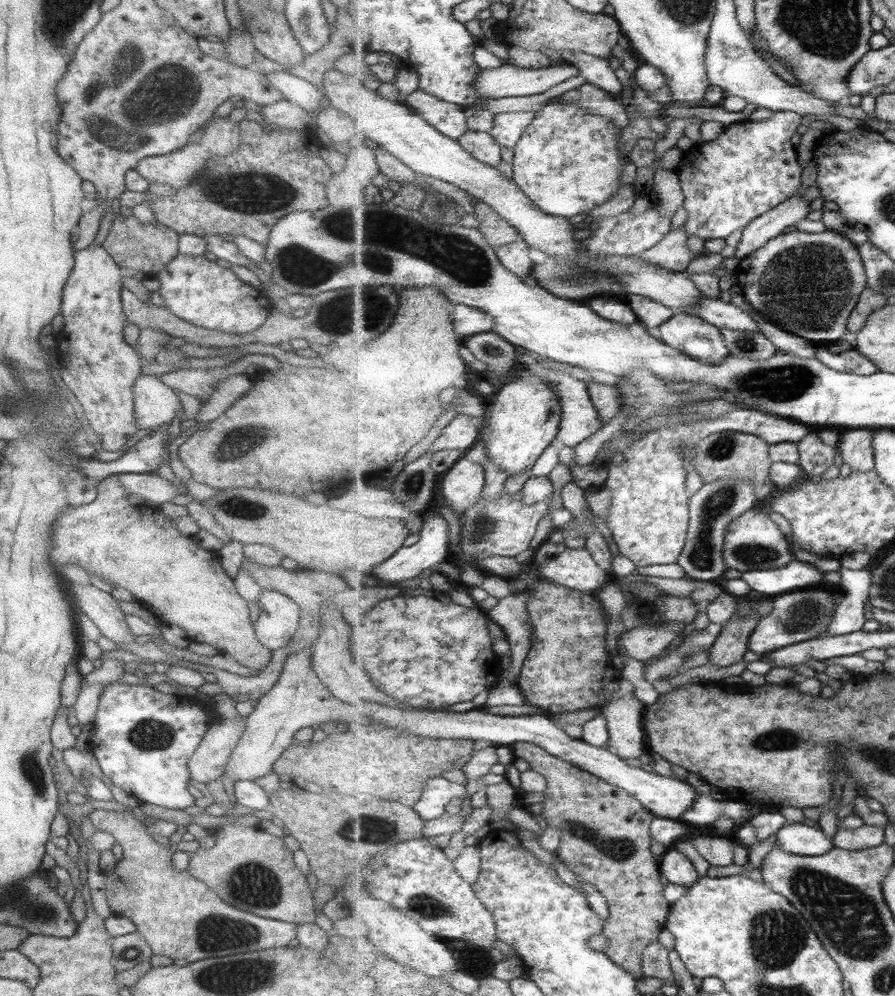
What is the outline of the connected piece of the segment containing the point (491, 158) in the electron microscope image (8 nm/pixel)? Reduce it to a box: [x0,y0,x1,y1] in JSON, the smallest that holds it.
[458,129,502,167]

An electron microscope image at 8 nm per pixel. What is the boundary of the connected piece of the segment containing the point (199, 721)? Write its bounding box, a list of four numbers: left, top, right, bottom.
[88,681,215,810]

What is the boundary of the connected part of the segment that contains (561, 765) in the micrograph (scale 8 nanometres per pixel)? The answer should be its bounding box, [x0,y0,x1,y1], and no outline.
[513,741,673,979]

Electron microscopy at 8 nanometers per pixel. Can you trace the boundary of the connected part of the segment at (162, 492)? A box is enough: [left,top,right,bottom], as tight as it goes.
[118,473,180,507]

